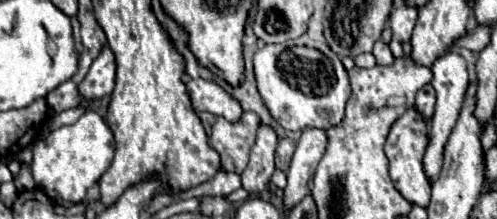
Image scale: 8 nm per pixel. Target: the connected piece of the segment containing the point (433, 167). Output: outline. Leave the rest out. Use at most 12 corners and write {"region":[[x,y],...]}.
{"region":[[448,52],[432,64],[436,108],[422,158],[432,184],[468,88],[466,60]]}

